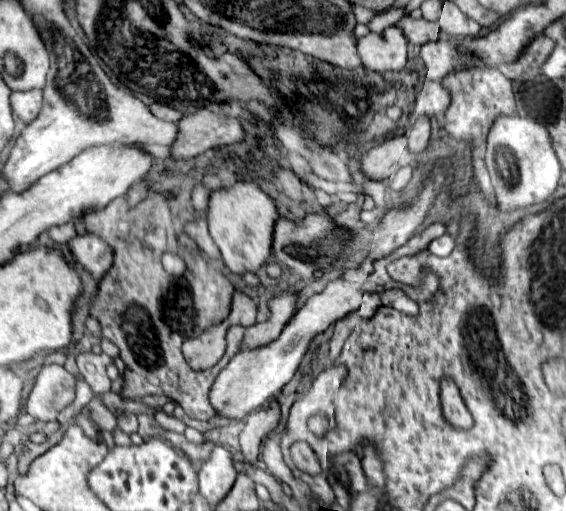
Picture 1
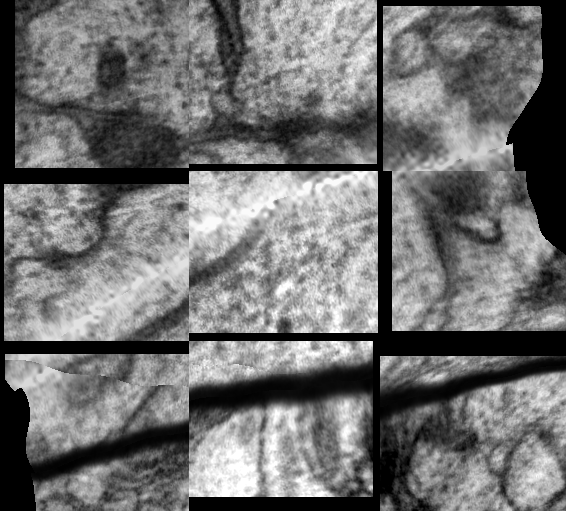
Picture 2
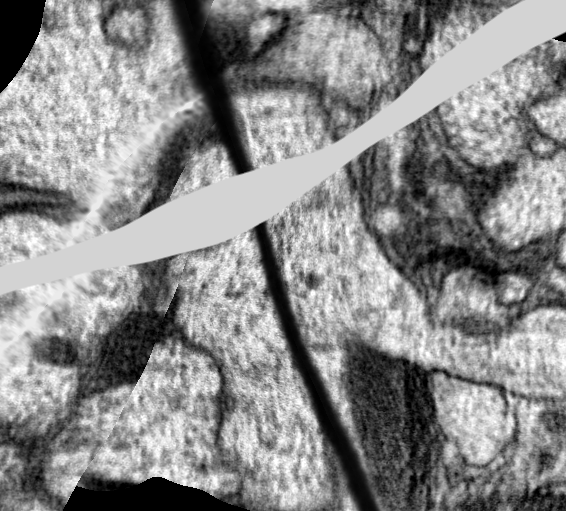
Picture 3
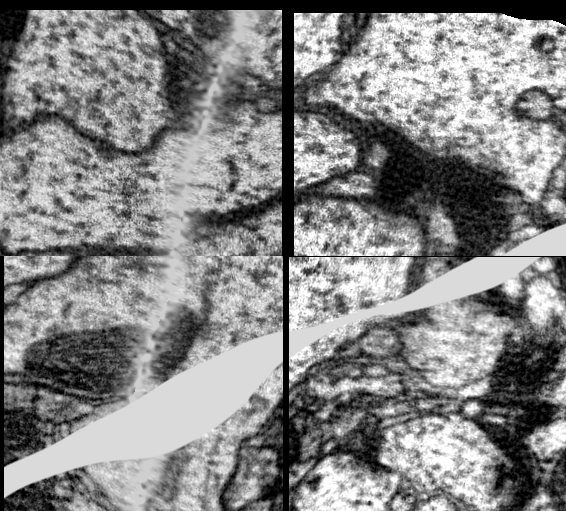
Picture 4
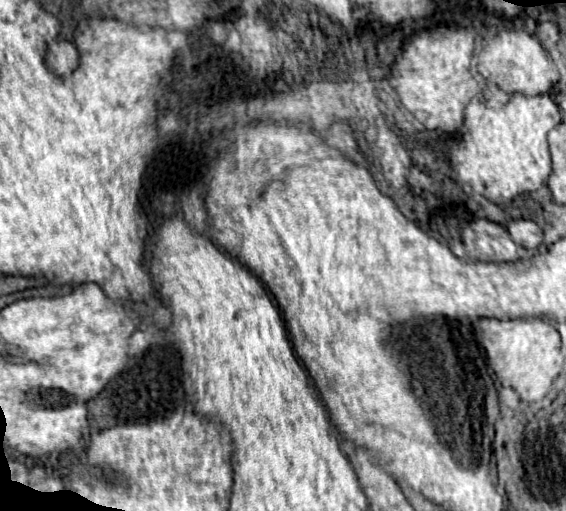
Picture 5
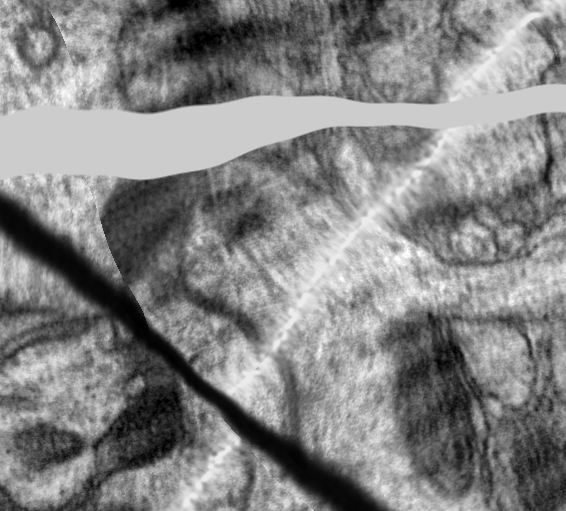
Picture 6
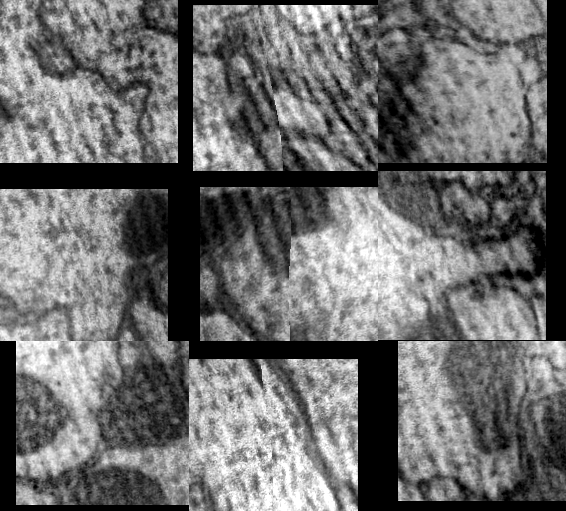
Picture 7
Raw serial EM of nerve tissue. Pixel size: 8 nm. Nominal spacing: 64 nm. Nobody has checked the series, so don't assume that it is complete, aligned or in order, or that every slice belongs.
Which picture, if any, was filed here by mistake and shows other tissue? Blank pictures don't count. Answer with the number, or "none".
1

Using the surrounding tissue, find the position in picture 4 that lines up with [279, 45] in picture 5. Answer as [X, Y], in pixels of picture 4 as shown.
[533, 319]

